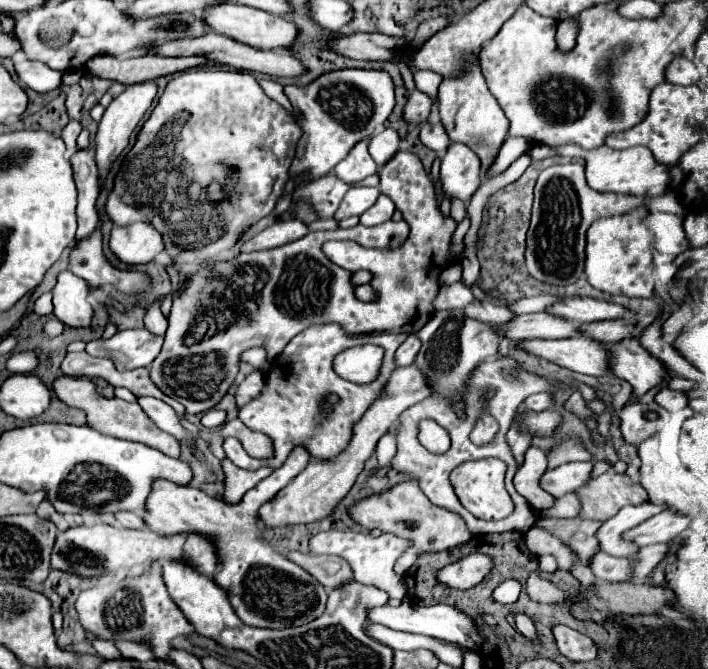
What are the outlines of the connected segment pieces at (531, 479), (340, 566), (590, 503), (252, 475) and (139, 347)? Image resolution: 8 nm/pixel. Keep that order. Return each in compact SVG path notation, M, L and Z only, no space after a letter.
M531 446L525 452L525 460L523 466L519 468L519 472L515 474L515 490L527 500L531 502L531 506L535 510L545 510L551 508L555 504L555 498L549 496L545 490L541 490L539 486L540 477L546 471L548 461L546 454L535 446Z
M297 550L285 554L291 562L305 568L313 578L317 578L325 588L335 588L353 576L353 570L347 560L335 556L309 556Z
M604 473L591 479L579 492L581 498L581 518L601 518L607 520L625 504L647 502L647 492L643 486L633 484L627 474Z
M223 460L223 470L225 470L225 494L223 494L225 502L239 502L243 498L243 492L257 486L265 476L269 476L273 472L267 466L259 468L255 472L241 470L241 468L233 466L231 460Z
M119 330L111 338L99 338L87 344L91 356L103 356L113 360L119 370L135 370L149 366L163 348L163 336L155 336L149 330Z

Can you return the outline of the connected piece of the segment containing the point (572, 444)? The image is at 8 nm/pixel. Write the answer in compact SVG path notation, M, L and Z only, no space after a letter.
M575 438L565 440L557 448L551 450L551 454L549 454L549 468L555 468L555 466L571 462L571 460L591 460L591 454Z

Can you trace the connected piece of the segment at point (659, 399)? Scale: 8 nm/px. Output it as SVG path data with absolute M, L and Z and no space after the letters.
M661 388L655 394L655 404L659 404L661 408L673 412L673 410L679 410L679 408L685 408L687 406L687 396L683 392L675 392L675 390L669 390L669 388Z

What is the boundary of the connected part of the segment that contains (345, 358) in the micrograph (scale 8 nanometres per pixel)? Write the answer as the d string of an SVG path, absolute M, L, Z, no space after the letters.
M365 344L347 348L341 354L337 354L333 368L341 378L349 382L369 384L377 378L381 360L383 360L383 348Z

